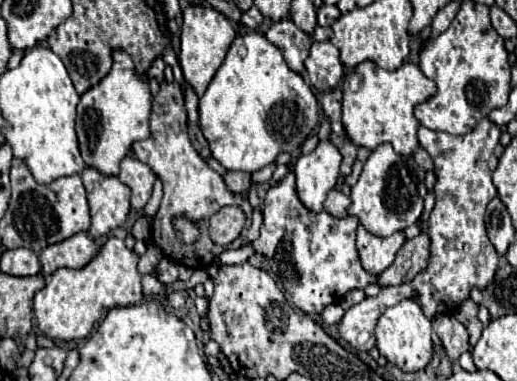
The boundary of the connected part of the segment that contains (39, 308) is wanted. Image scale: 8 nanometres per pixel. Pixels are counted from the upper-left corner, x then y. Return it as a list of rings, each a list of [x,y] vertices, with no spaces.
[[[111,236],[97,256],[79,270],[55,270],[51,280],[33,298],[37,328],[51,340],[83,340],[95,324],[115,306],[131,306],[143,300],[141,274],[137,272],[139,256],[125,246],[121,238]]]

